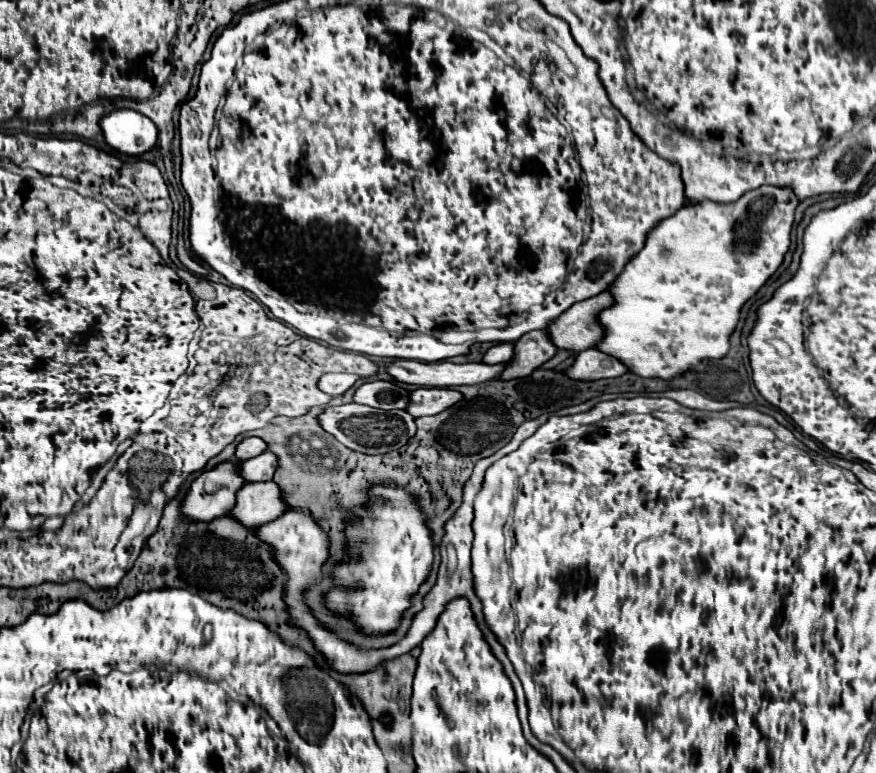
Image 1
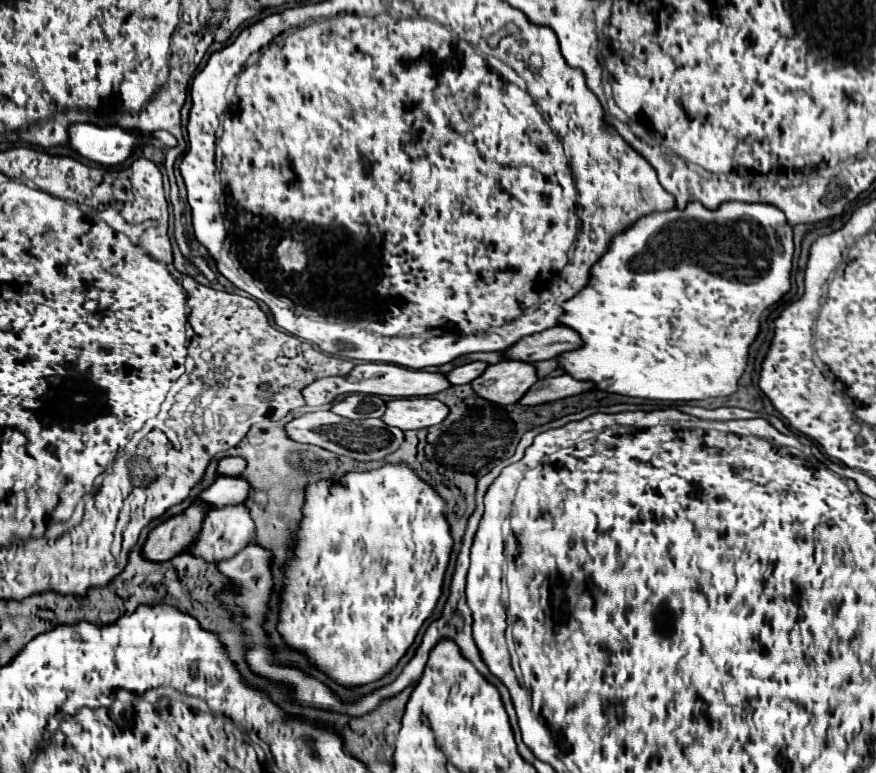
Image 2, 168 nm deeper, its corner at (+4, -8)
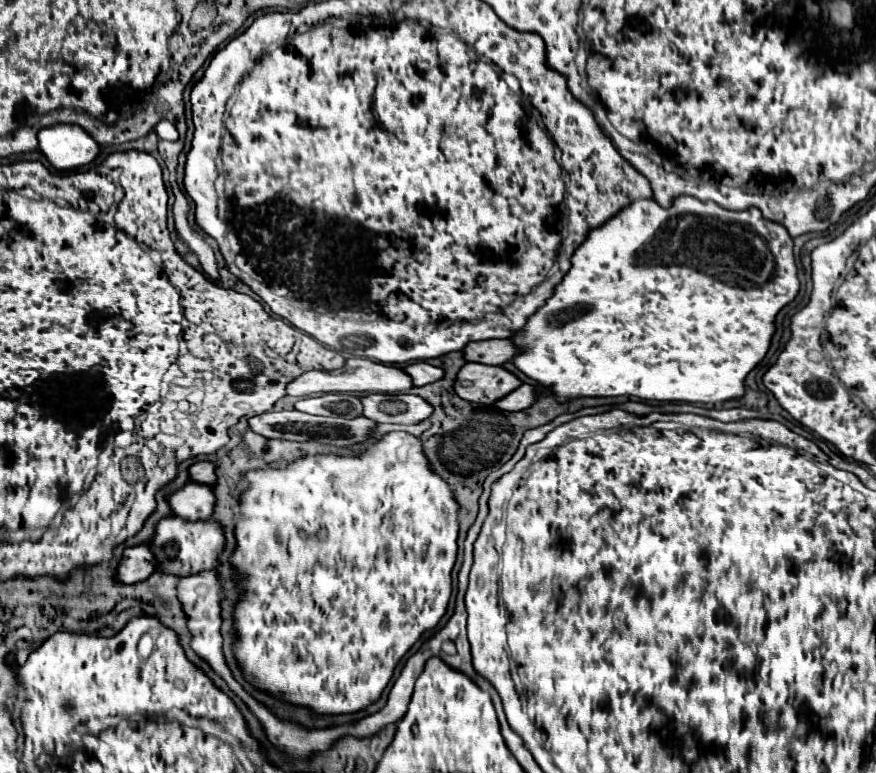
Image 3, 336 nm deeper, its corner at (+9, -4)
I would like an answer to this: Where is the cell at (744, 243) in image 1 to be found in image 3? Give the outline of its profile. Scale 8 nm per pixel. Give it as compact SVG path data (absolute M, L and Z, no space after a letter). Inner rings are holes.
M677 196L669 208L661 208L655 200L635 200L611 220L607 220L603 226L593 228L587 234L587 240L575 250L571 258L571 270L565 274L561 284L557 284L553 296L535 314L531 314L531 318L527 318L523 330L511 336L511 342L519 348L517 356L511 362L519 372L535 380L539 386L549 388L557 402L593 396L637 396L641 400L691 404L717 404L739 400L745 394L747 374L765 358L771 346L771 338L775 334L775 316L783 306L793 302L797 294L799 278L793 254L793 240L781 224L763 220L759 208L733 212L713 202L701 202L693 196Z

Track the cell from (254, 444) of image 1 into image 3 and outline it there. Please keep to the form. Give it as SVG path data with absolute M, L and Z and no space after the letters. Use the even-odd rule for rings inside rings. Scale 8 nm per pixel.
M195 462L189 466L189 476L193 482L211 486L211 482L215 482L215 466L211 462Z

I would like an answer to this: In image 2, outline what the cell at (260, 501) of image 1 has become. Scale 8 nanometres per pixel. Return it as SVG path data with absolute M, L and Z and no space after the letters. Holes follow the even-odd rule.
M222 506L206 514L202 532L190 550L208 562L220 562L242 550L252 538L256 538L256 526L248 506Z

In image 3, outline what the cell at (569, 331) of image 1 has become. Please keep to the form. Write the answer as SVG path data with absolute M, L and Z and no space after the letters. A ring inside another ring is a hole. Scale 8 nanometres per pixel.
M509 338L507 340L479 340L479 342L469 342L463 348L463 354L467 362L501 366L517 354L517 348L513 346Z

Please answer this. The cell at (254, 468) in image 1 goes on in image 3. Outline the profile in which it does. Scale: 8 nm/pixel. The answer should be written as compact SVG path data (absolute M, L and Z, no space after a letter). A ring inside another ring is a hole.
M189 482L181 490L169 494L167 502L173 516L197 522L211 518L215 496L211 494L211 486L199 486L195 482Z

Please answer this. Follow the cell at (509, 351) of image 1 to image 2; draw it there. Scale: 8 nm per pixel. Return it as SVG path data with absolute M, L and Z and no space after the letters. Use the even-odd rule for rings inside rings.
M470 362L470 364L466 364L466 366L458 366L458 368L454 368L452 372L448 372L446 376L448 376L448 380L452 382L452 384L470 384L474 378L478 378L484 370L488 368L488 362Z

